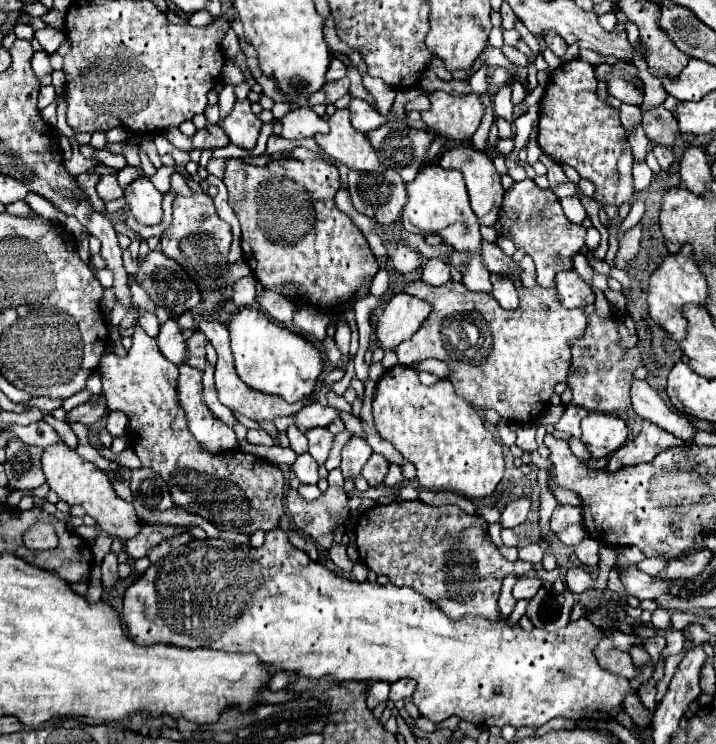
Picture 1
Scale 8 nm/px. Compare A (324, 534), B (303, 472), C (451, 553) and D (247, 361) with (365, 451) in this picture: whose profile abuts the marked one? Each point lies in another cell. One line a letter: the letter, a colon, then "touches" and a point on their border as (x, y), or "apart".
A: touches (342, 472)
B: apart
C: apart
D: apart

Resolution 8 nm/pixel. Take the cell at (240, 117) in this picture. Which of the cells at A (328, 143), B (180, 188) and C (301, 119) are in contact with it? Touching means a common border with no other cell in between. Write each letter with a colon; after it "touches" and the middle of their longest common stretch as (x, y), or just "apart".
A: apart
B: apart
C: apart

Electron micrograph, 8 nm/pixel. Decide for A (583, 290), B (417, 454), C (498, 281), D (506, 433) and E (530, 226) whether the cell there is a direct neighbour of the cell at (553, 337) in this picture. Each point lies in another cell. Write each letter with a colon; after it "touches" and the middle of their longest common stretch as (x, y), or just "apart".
A: touches (562, 304)
B: touches (462, 396)
C: touches (502, 306)
D: touches (508, 422)
E: touches (545, 287)

